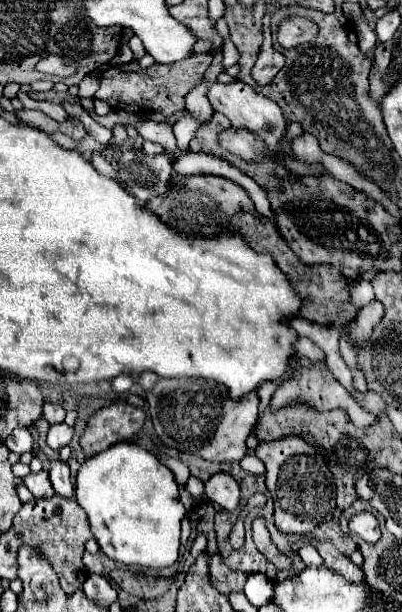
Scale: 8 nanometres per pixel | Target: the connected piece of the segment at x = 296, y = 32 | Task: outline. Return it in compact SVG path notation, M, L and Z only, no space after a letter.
M284 18L278 28L278 42L282 48L292 50L318 36L318 26L308 18Z

